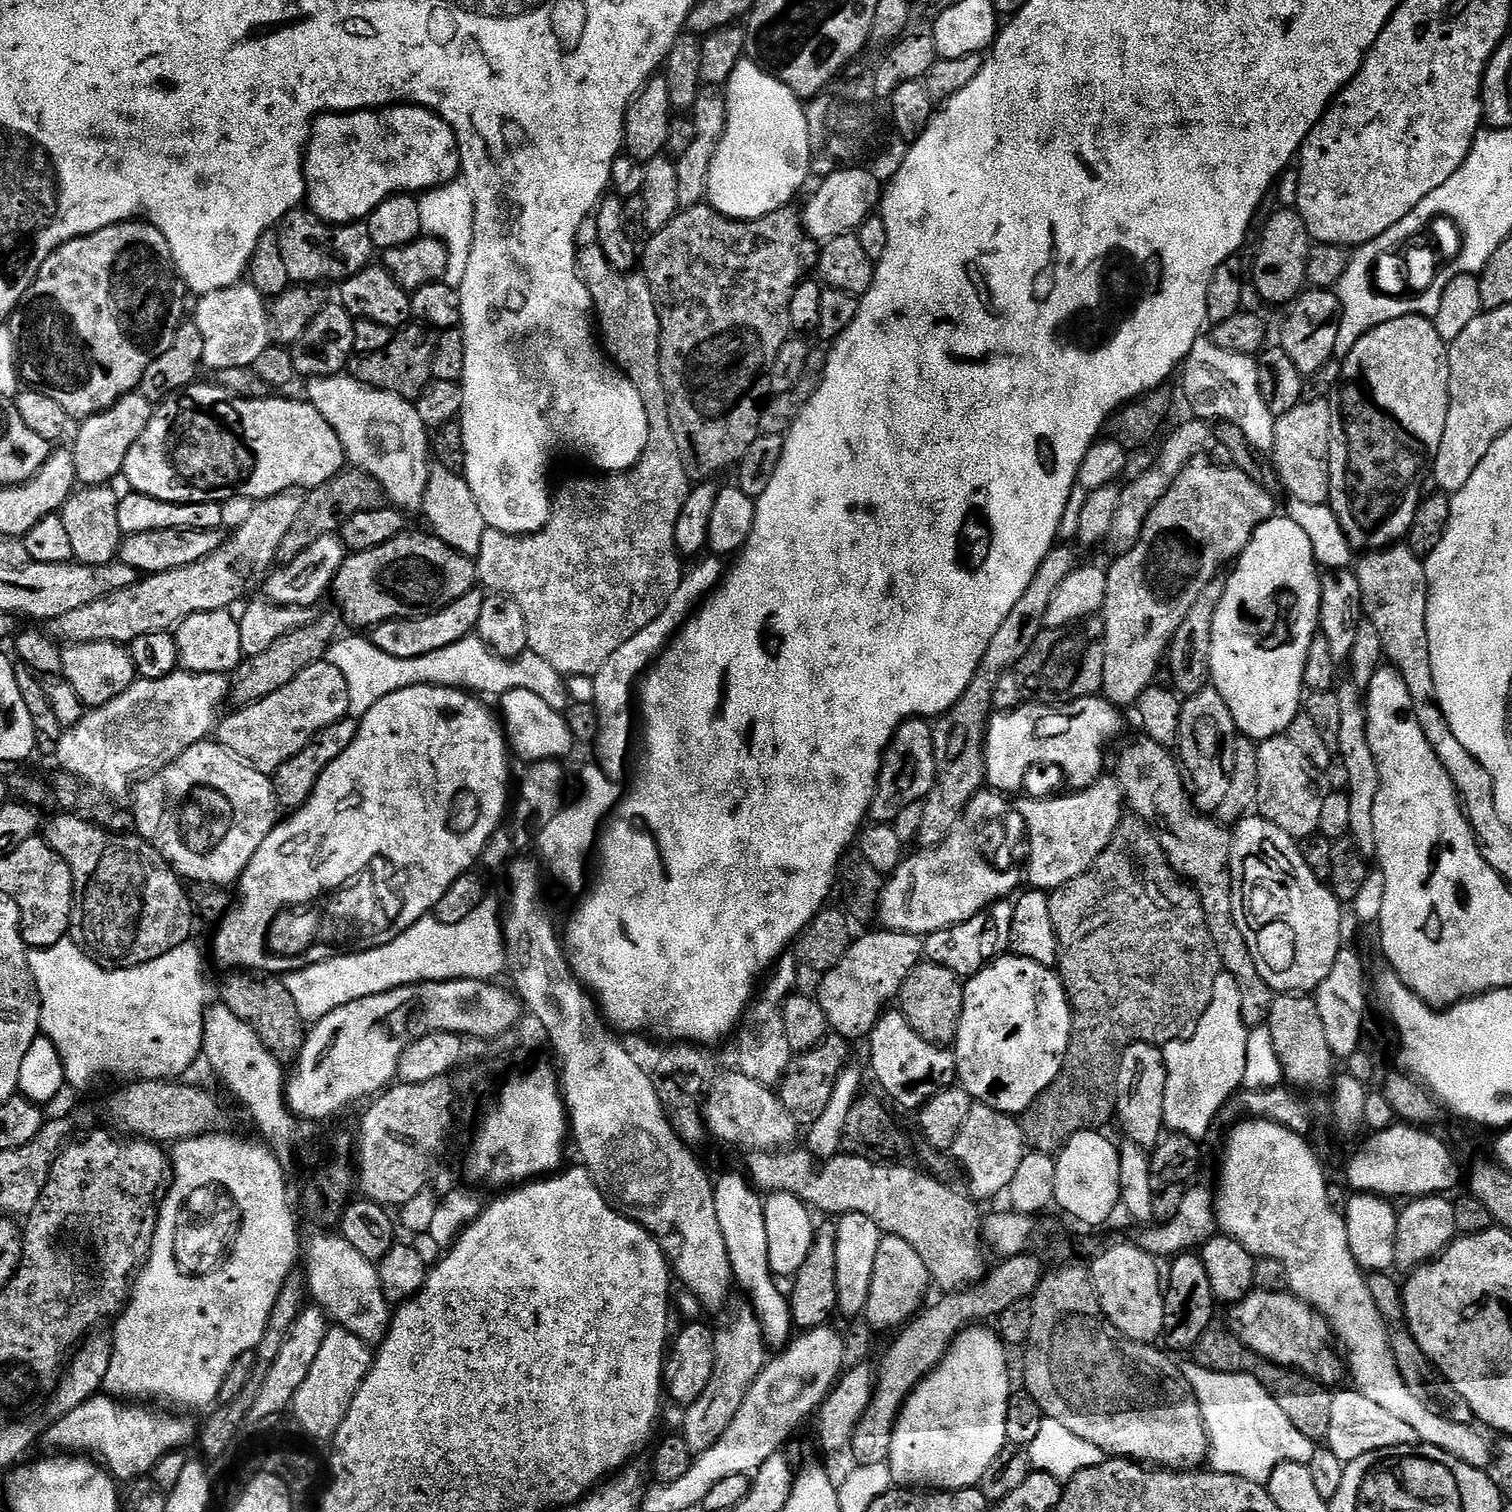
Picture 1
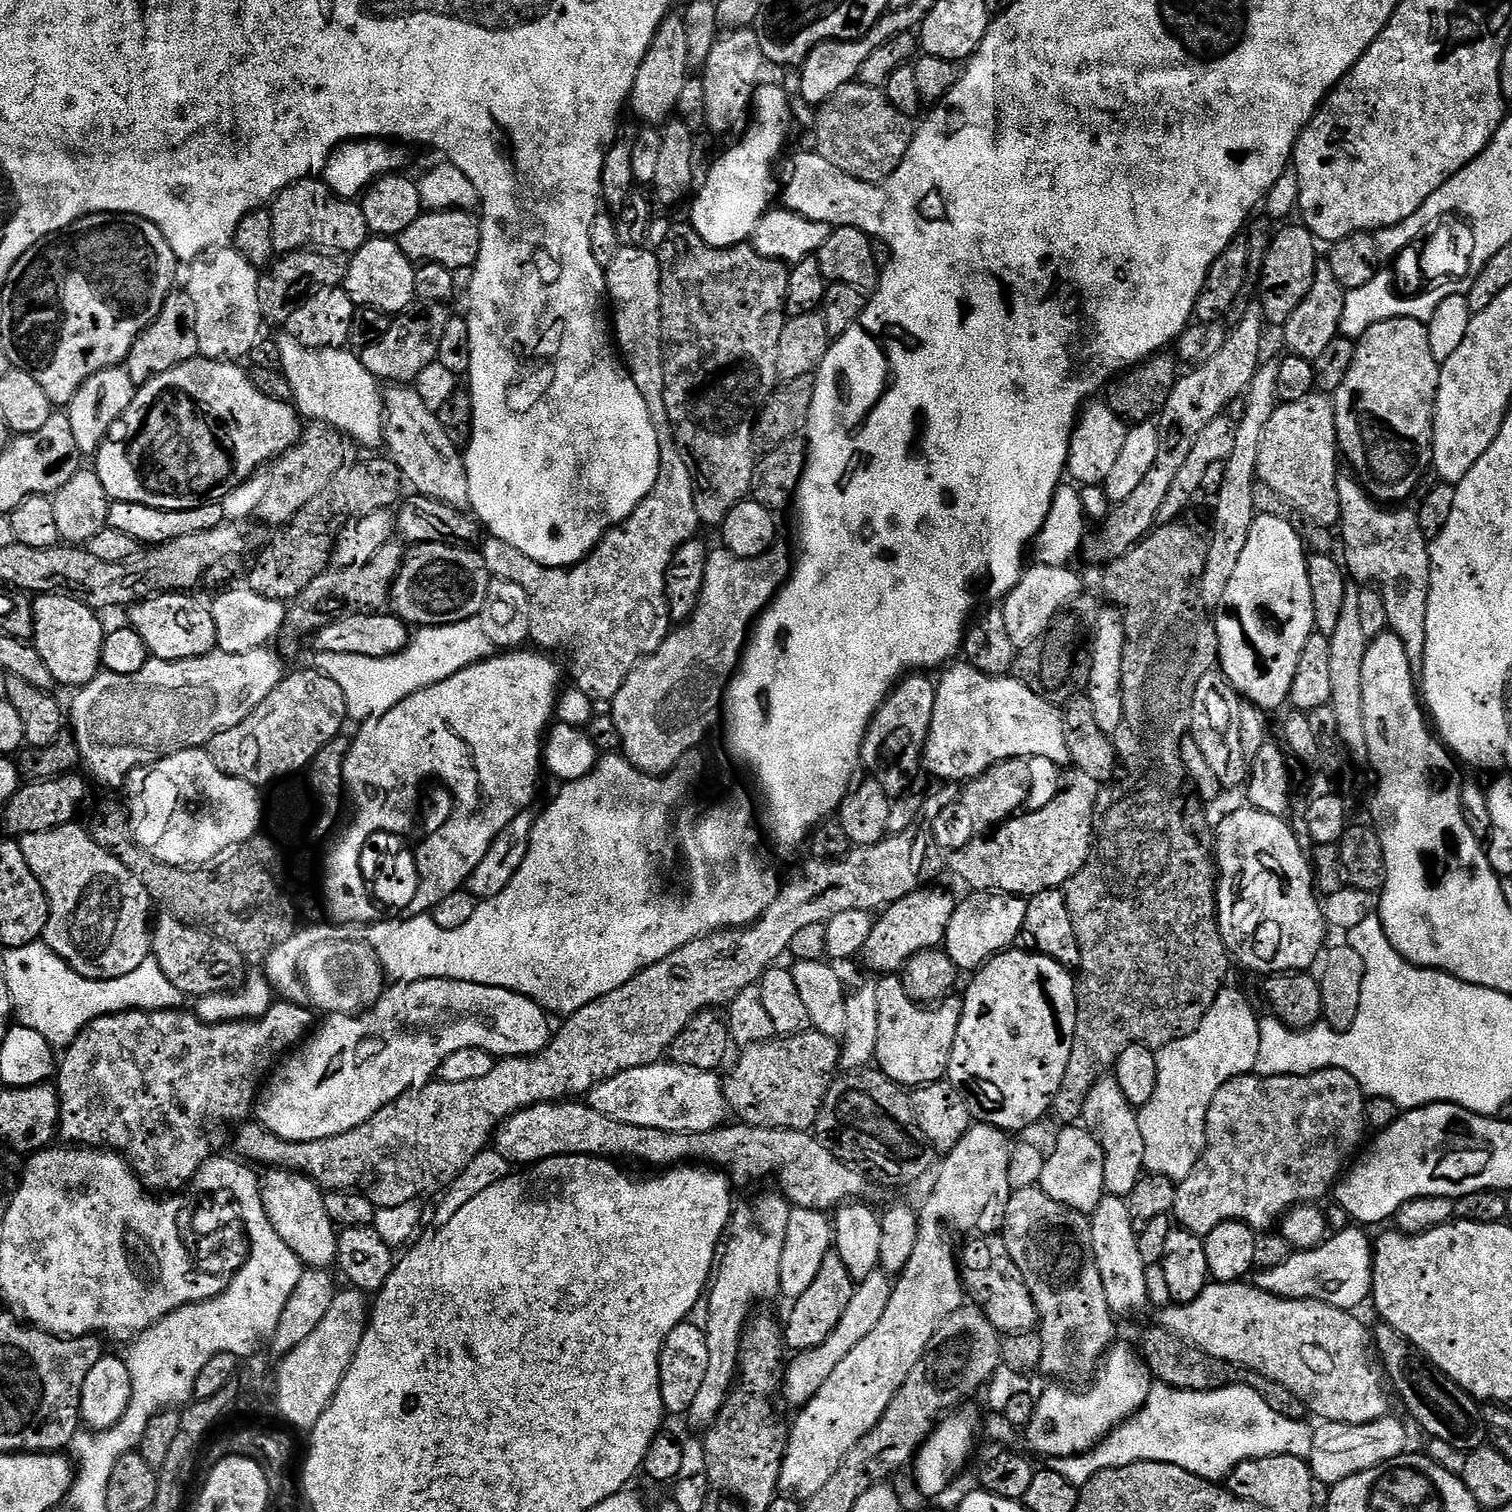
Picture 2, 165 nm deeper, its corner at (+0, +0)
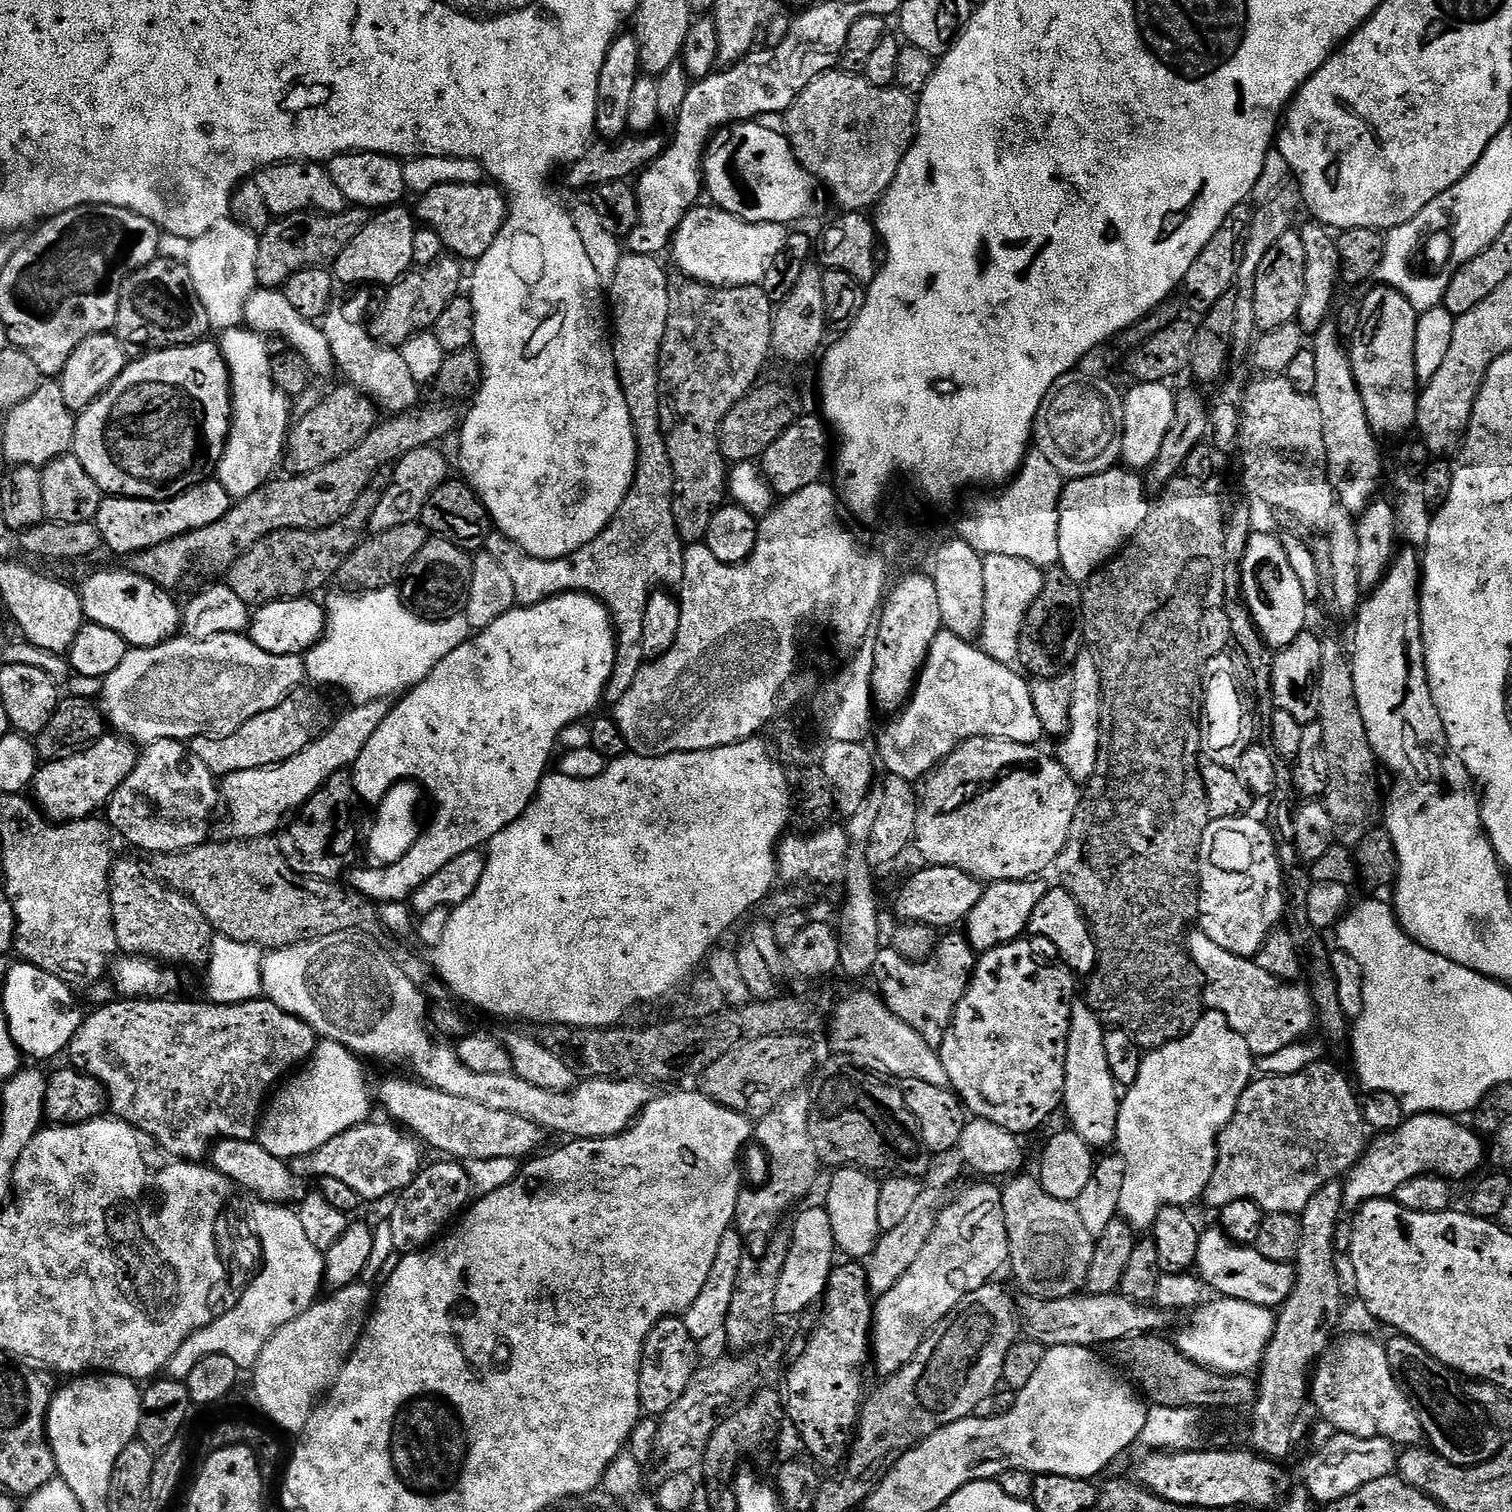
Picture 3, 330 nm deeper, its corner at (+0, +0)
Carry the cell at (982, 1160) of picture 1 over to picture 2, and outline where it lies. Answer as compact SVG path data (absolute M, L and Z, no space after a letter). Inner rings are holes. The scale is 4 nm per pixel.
M979 1122L973 1123L972 1127L968 1129L967 1134L953 1148L947 1149L945 1156L948 1157L940 1164L940 1173L937 1174L936 1181L932 1184L932 1193L925 1198L924 1205L919 1205L918 1208L920 1225L918 1226L918 1240L914 1242L914 1254L910 1254L910 1262L906 1262L906 1266L895 1277L892 1293L890 1294L890 1302L886 1302L886 1310L882 1314L882 1318L878 1318L878 1324L874 1326L874 1330L870 1330L870 1334L866 1334L862 1338L862 1342L858 1342L858 1346L854 1346L854 1350L850 1350L850 1354L846 1354L846 1358L842 1358L842 1362L838 1362L838 1366L834 1366L834 1370L830 1373L830 1378L826 1378L826 1382L822 1382L822 1390L818 1390L818 1394L814 1394L814 1398L810 1398L810 1402L799 1409L800 1417L793 1424L790 1424L788 1428L788 1445L784 1450L784 1461L780 1466L780 1481L778 1483L778 1488L781 1493L787 1494L797 1501L806 1502L811 1496L818 1494L818 1490L822 1490L822 1486L830 1480L830 1474L834 1474L834 1470L842 1462L844 1455L880 1421L882 1414L888 1409L890 1402L894 1398L894 1394L900 1389L902 1382L906 1382L910 1370L914 1370L914 1366L918 1362L920 1355L928 1349L930 1338L934 1338L934 1330L938 1330L940 1323L950 1313L964 1307L966 1303L964 1283L960 1280L960 1269L958 1267L957 1257L954 1255L954 1248L952 1252L952 1236L948 1233L948 1228L944 1224L949 1224L956 1232L972 1232L968 1234L992 1234L997 1231L1006 1206L1008 1205L1008 1199L1012 1197L1014 1191L1010 1186L1010 1170L1008 1169L1009 1151L1010 1140L1005 1133L994 1126Z

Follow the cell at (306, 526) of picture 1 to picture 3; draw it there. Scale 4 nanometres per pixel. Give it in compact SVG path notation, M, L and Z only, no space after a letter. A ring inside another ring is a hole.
M294 529L282 530L265 537L244 553L236 561L236 565L226 574L228 587L232 588L234 594L238 594L238 598L242 598L242 602L246 602L249 606L269 604L275 600L298 600L311 597L316 594L312 592L318 591L332 575L335 577L339 573L342 563L341 553L336 553L328 545L328 540L324 536L327 535L321 534L319 531Z

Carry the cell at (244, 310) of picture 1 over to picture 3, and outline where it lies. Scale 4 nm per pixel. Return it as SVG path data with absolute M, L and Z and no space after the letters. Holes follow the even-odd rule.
M231 218L219 220L213 228L206 230L206 234L197 236L195 240L187 245L188 257L186 263L190 270L190 278L194 278L194 290L206 306L206 318L210 318L212 328L227 330L229 328L239 328L244 324L244 307L250 298L250 294L255 292L258 285L256 283L256 263L258 262L258 246L260 245L257 233L249 228L244 228Z

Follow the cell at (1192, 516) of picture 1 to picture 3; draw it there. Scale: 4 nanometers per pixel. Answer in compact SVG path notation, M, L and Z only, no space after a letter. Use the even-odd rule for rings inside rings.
M1091 651L1075 653L1070 675L1072 675L1072 700L1067 701L1068 731L1062 737L1061 746L1054 752L1055 759L1068 771L1068 777L1078 786L1087 785L1096 773L1098 750L1100 749L1100 675Z

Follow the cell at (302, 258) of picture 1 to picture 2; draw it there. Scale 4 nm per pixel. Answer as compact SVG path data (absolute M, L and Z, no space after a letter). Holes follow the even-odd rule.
M309 178L283 188L271 201L274 222L274 246L277 253L327 250L332 254L351 254L370 238L366 214L355 199L336 195L323 179Z

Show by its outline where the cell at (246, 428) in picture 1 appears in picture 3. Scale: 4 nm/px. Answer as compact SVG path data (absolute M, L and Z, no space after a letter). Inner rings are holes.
M208 343L183 344L181 348L145 351L141 355L144 356L141 360L133 359L129 362L122 370L122 374L118 374L116 381L93 404L86 406L84 412L76 416L76 433L72 443L72 452L78 458L78 462L86 466L86 474L94 478L101 493L108 496L128 496L132 500L172 500L175 496L189 492L195 484L204 483L209 475L210 466L219 464L228 441L228 430L232 427L232 381L228 379L228 363L225 362L219 347L215 343Z

